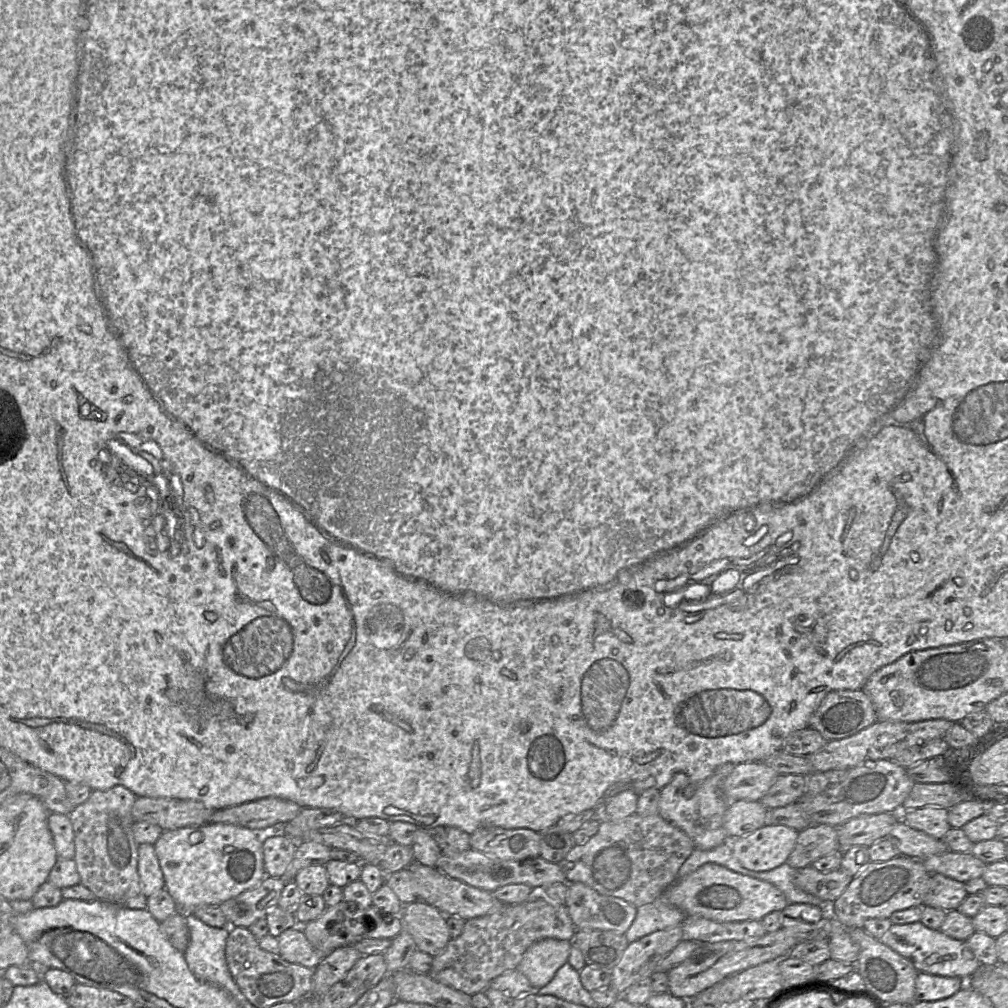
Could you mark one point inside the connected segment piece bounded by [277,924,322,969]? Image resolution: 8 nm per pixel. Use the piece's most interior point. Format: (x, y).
(294, 947)

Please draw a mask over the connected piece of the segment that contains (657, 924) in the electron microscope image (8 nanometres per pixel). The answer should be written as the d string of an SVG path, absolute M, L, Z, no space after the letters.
M664 893L652 903L637 908L635 919L624 935L631 943L653 932L680 925L685 917L686 914L673 906Z

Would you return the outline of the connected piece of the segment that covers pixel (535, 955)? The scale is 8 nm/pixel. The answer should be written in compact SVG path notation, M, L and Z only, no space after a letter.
M546 938L533 943L517 966L534 989L548 984L557 970L567 962L572 947L571 940Z

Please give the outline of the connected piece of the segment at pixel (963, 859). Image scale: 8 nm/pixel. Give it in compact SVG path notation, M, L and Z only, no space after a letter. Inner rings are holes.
M947 850L921 860L930 873L940 873L960 882L981 877L987 864L969 852Z

